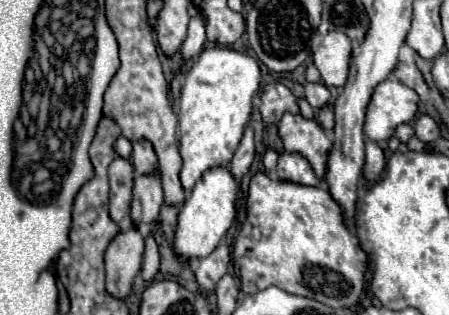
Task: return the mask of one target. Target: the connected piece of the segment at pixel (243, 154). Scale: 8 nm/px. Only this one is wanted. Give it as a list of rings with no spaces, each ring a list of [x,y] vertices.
[[[248,127],[244,131],[244,137],[242,137],[242,141],[240,141],[240,145],[234,153],[234,159],[230,163],[230,173],[238,183],[248,173],[248,169],[252,165],[252,159],[254,159],[254,131]]]

